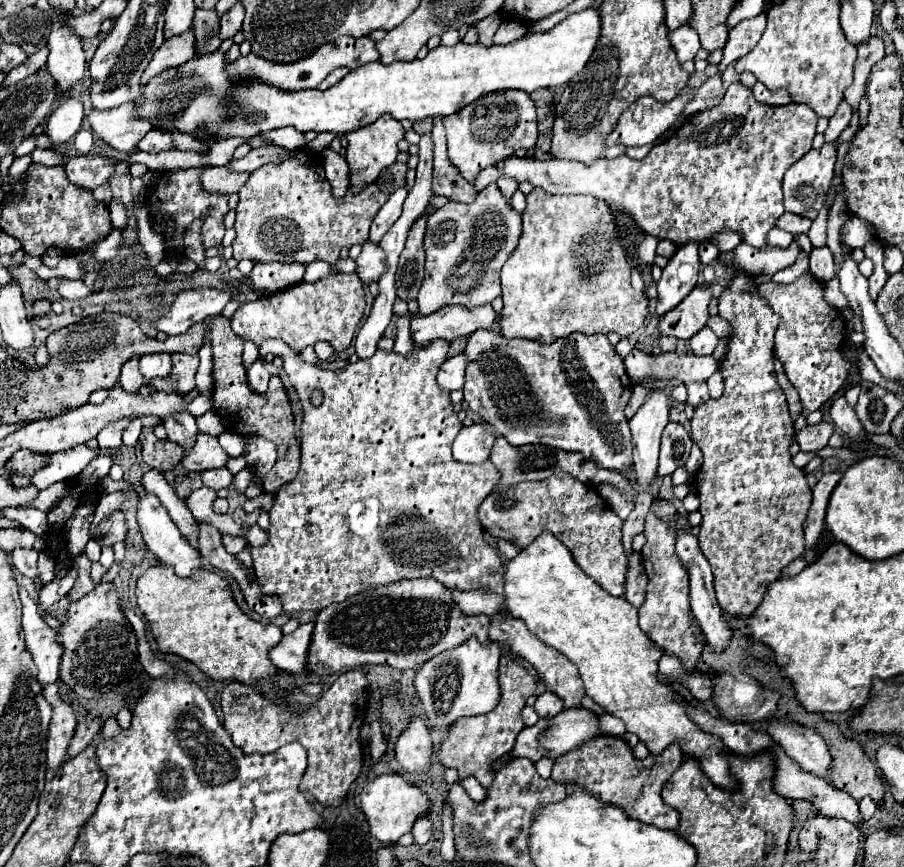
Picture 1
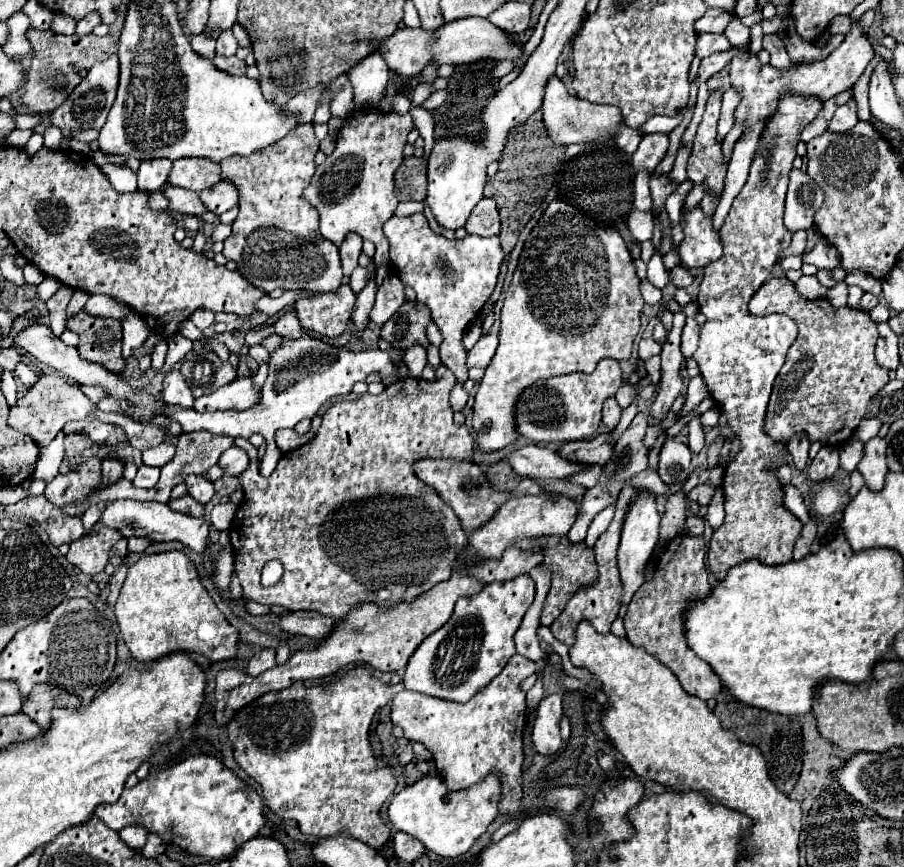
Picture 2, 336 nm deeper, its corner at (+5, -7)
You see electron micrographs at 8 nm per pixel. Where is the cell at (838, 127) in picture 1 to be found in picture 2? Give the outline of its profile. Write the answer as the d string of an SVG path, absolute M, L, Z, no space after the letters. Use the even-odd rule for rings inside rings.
M850 101L850 103L838 107L838 111L834 113L834 117L832 117L830 125L828 125L828 131L830 131L830 133L842 133L842 131L852 129L856 123L858 123L856 103Z

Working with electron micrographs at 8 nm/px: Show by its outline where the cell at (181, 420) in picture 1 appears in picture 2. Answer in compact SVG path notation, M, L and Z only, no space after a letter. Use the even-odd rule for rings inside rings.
M188 475L184 483L188 487L188 493L200 503L208 503L214 495L214 485L208 479L204 479L202 475Z

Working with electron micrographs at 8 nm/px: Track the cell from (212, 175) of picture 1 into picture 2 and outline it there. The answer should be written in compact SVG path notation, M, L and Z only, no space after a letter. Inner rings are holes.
M168 185L168 187L164 189L164 195L166 195L166 199L170 201L170 207L168 207L168 209L172 209L172 211L176 211L176 213L190 213L190 215L194 215L196 219L206 213L206 207L202 205L198 193L194 193L194 191L186 191L186 189L182 189L182 187L172 187L172 185Z

